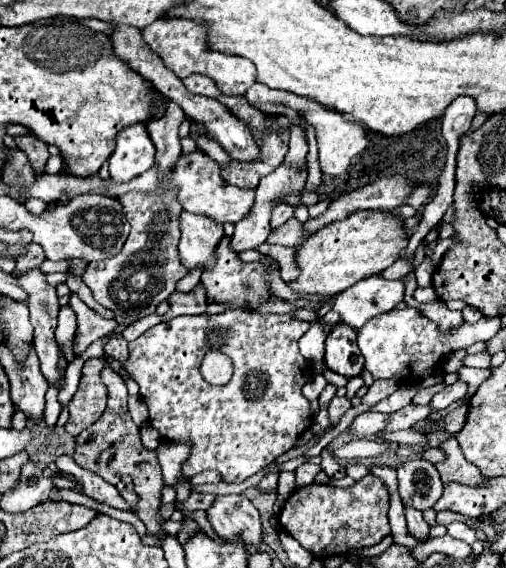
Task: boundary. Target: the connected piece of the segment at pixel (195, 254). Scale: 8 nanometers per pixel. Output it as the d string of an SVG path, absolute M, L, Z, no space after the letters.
M182 211L180 215L182 239L178 245L180 261L188 271L212 269L216 263L216 247L220 237L224 237L224 229L220 223L204 215L192 215Z

